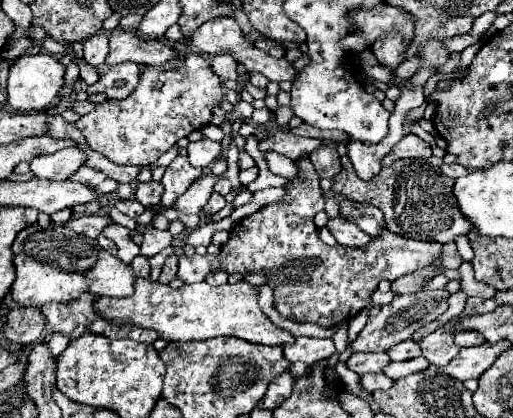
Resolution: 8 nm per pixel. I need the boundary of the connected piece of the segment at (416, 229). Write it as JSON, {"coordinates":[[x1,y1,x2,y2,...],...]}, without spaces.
{"coordinates":[[343,156,341,162,343,162,343,172,333,178,333,190,341,192,349,200,359,200,359,202,377,206,385,214,385,224,391,232,405,236,405,238,413,238,413,240,445,244,453,242,457,234,467,234,471,230,469,220,465,220,463,212,459,212,457,208,457,198,453,196,453,180,447,178,439,166,431,166,427,160,421,160,421,158,397,160,393,166,381,168,381,172,373,180,363,182,359,176,355,176,355,168,349,164,347,156]]}

